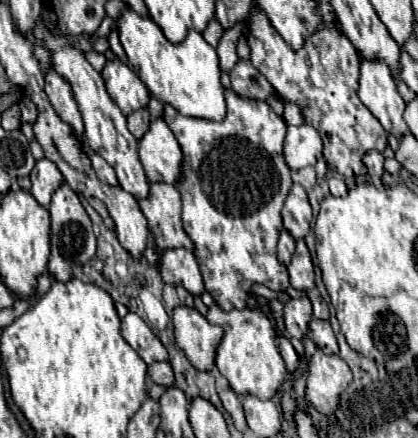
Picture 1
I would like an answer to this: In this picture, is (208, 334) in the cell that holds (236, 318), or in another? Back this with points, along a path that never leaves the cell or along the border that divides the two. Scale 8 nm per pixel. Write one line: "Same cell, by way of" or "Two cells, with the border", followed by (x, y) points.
Two cells, with the border (206, 317), (211, 323), (214, 323), (215, 325), (220, 325), (224, 331), (223, 338), (221, 339), (220, 345), (217, 347), (216, 350), (215, 371)

